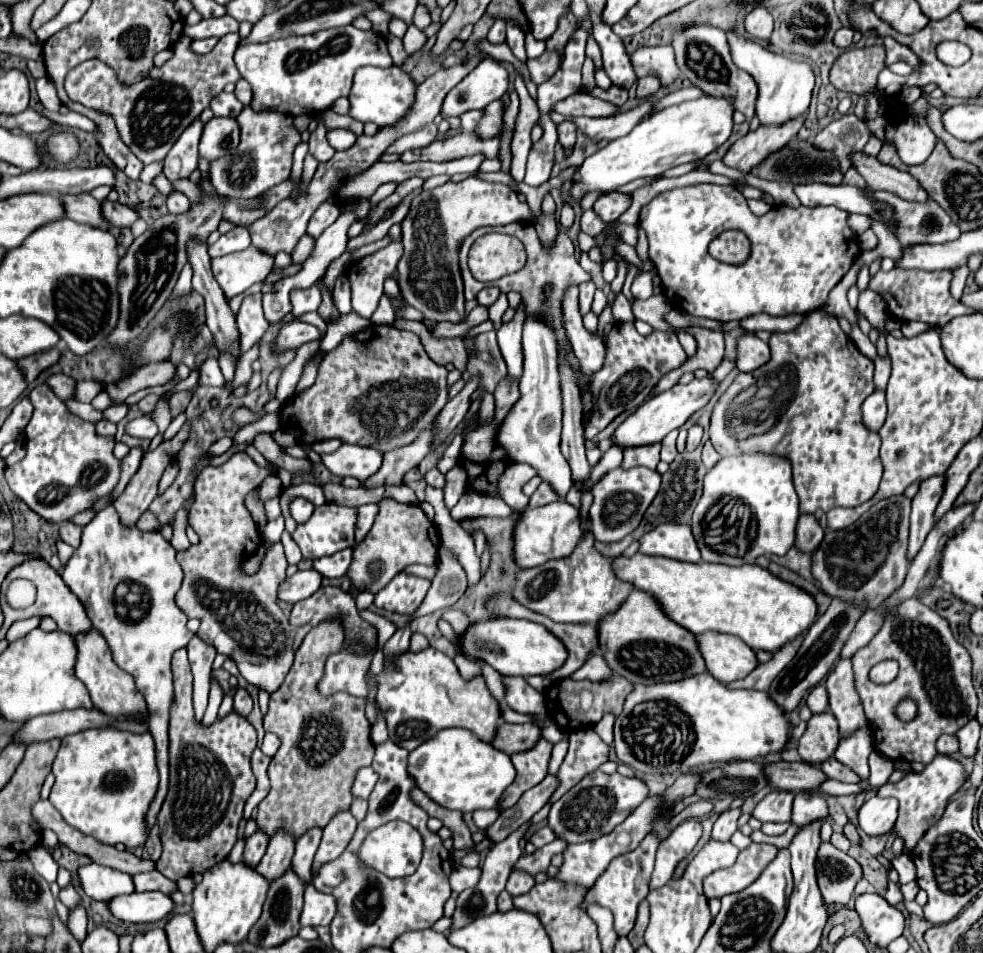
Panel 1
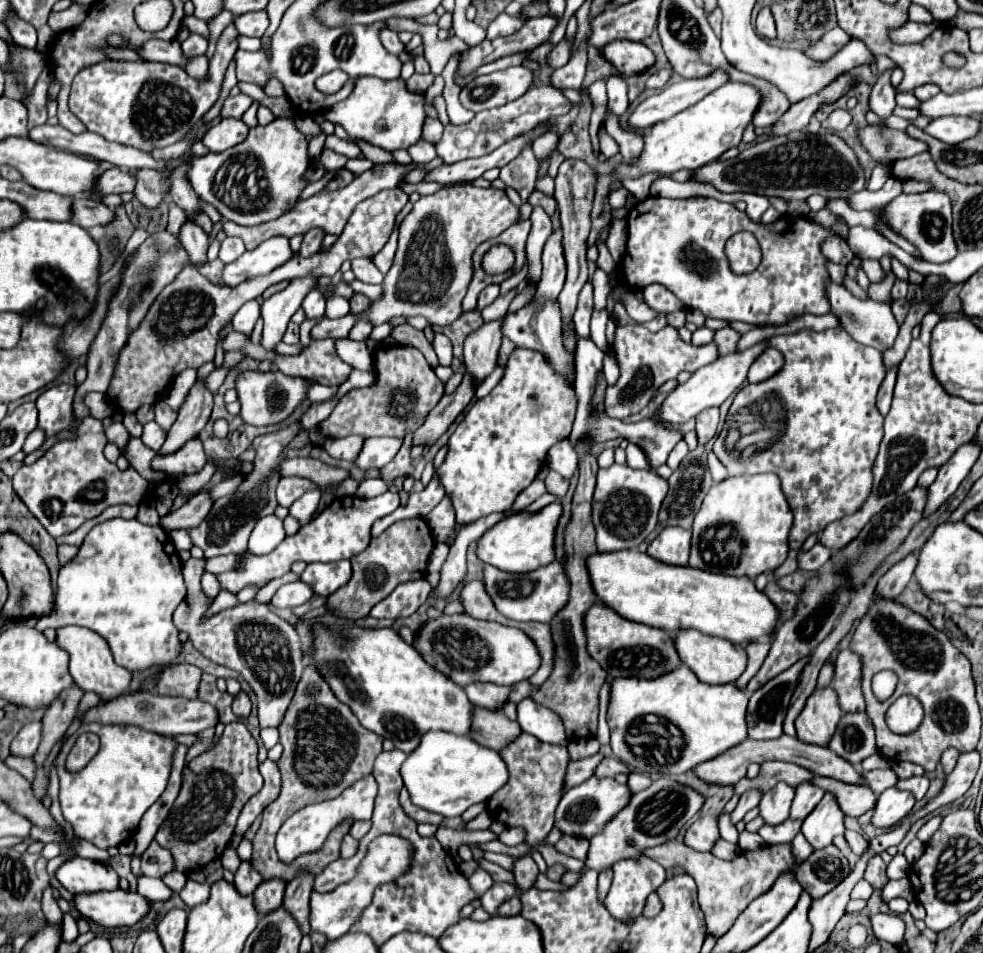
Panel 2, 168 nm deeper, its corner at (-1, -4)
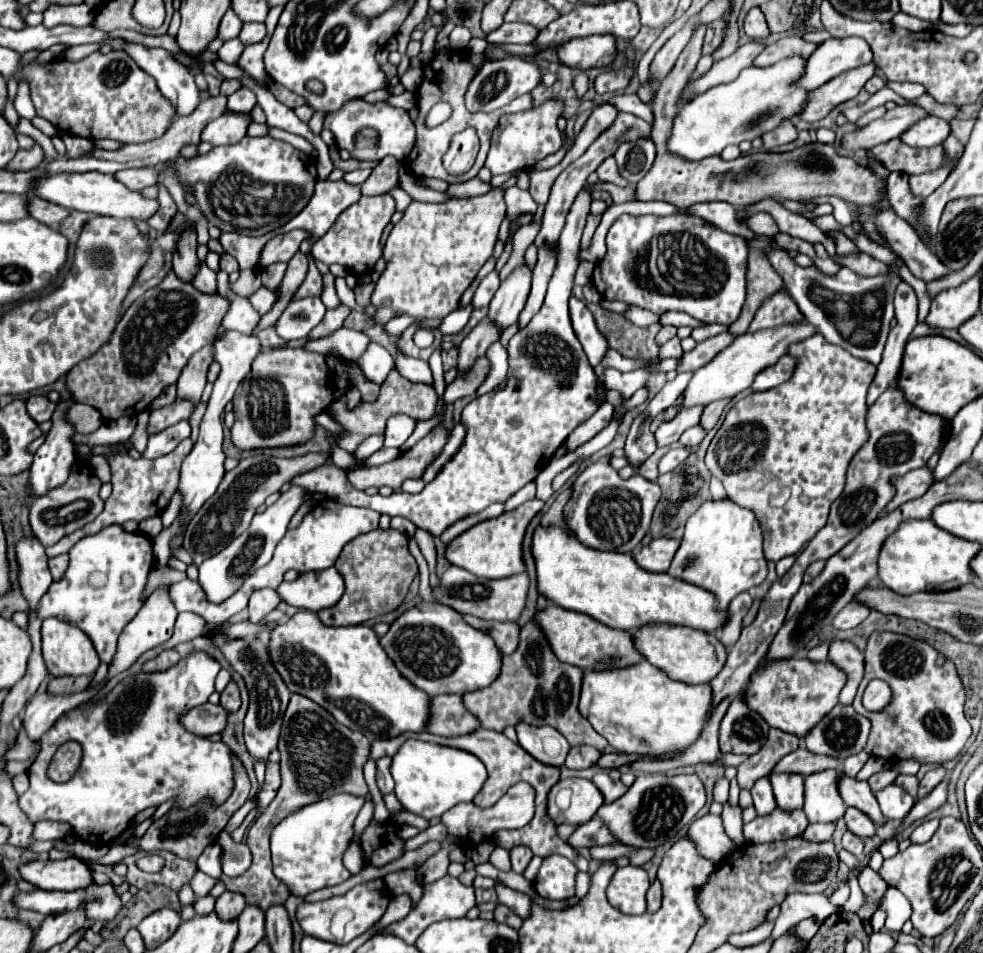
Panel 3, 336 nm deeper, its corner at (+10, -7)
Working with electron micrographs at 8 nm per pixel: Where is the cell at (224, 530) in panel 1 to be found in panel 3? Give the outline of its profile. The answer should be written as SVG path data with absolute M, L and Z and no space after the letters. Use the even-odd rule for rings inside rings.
M212 637L212 641L220 647L222 655L228 659L232 669L238 671L248 685L250 707L248 707L248 713L246 713L246 719L244 719L244 741L246 741L246 747L248 747L248 753L252 755L252 759L266 763L268 755L278 747L282 715L288 707L290 691L286 689L280 675L272 667L270 657L268 657L268 649L260 639L254 639L250 645L248 645L246 639L228 641L224 637Z

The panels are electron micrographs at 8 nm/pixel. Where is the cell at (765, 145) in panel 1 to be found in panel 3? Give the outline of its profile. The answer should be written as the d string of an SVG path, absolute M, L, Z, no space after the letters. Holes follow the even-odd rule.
M868 63L856 69L850 69L834 79L830 79L826 85L814 89L810 93L810 99L804 107L804 113L800 115L804 121L820 121L824 119L834 107L838 107L844 101L854 99L864 83L874 75L876 63Z

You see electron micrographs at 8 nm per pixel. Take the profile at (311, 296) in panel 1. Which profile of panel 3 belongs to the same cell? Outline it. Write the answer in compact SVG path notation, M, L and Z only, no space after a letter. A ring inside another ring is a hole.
M304 297L288 303L280 319L276 321L276 333L284 341L304 339L322 321L326 307L320 297Z

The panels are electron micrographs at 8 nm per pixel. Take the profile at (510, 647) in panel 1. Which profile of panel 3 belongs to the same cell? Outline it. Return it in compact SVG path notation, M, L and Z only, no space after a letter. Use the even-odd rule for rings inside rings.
M420 601L412 609L404 611L390 625L388 633L380 637L380 645L402 677L410 679L414 687L426 691L430 697L442 693L464 695L468 691L476 691L478 687L486 687L498 677L502 665L502 653L490 635L464 623L462 615L450 607L426 601Z

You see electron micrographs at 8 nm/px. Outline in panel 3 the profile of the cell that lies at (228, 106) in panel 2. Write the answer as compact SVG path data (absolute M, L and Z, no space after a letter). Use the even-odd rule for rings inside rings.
M242 85L234 95L228 97L228 109L236 113L250 113L256 107L256 103L256 93L246 85Z

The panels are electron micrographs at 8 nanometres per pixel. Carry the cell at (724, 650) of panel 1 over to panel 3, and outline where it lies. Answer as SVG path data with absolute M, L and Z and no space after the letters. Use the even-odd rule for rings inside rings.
M646 623L646 627L638 627L634 631L634 647L638 647L638 653L644 655L654 667L664 671L670 679L692 683L692 685L710 683L710 679L714 679L726 663L726 649L714 633L706 633L682 625Z

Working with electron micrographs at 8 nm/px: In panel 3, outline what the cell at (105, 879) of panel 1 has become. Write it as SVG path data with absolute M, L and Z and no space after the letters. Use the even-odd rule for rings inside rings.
M80 859L28 861L20 865L20 877L46 891L76 891L92 883L90 867Z

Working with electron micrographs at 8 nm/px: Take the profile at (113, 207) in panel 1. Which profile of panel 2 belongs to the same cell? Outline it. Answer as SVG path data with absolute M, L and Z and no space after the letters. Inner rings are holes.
M75 198L73 204L73 222L83 226L83 228L93 228L93 226L107 226L115 220L115 212L109 210L101 200L95 198Z

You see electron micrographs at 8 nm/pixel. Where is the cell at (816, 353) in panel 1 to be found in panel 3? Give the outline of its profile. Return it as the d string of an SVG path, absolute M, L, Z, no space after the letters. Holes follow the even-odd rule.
M820 333L794 343L788 353L798 357L798 367L792 379L782 383L782 387L778 385L762 393L752 393L738 401L728 411L722 427L706 451L706 467L722 481L728 497L740 507L754 511L764 535L766 561L774 563L788 555L796 555L816 535L828 519L832 501L842 493L848 463L868 439L866 393L876 371L874 365L828 343ZM784 488L792 491L790 499L783 504L770 505L771 498L779 495Z

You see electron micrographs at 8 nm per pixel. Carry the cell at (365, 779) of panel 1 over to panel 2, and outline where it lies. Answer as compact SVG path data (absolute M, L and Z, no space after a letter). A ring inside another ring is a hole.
M369 774L369 776L363 776L361 780L357 780L353 786L349 786L341 796L337 796L333 800L325 800L325 802L319 802L319 804L311 804L311 806L301 808L289 820L285 820L285 824L277 832L277 854L279 854L279 858L283 862L291 862L299 854L319 850L323 846L327 834L343 818L347 818L347 816L353 816L353 820L369 820L371 818L371 812L373 812L375 796L377 796L377 782Z

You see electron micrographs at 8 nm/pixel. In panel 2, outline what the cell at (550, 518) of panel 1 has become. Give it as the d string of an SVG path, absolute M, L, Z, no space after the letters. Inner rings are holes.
M557 500L535 514L521 512L521 514L503 518L499 524L487 530L483 538L479 540L479 548L477 548L479 558L499 570L515 572L515 574L533 572L553 562L555 560L555 530L557 530L561 514L563 514L563 508L561 508L561 502Z

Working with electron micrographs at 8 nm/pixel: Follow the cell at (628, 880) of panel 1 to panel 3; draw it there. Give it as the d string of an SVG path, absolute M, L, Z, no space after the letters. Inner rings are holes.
M618 867L610 885L608 901L622 913L642 915L646 913L646 891L650 887L648 875L640 867Z

